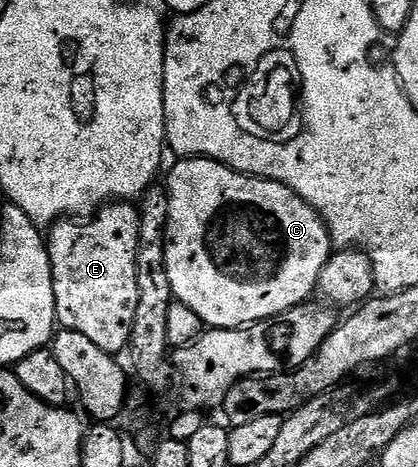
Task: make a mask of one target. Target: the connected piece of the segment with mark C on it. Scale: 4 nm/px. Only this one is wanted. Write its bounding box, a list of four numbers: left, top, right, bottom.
[165,158,331,328]

